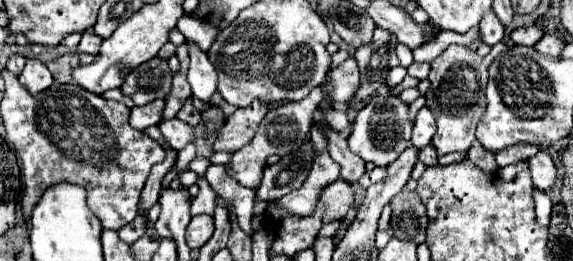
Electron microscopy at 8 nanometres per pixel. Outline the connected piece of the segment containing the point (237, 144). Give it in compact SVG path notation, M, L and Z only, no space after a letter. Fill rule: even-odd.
M255 100L249 108L237 108L233 112L233 116L227 118L221 132L217 134L217 138L213 142L213 152L231 152L233 154L239 148L243 148L245 144L249 144L249 140L257 132L257 126L265 118L265 112L267 112L267 106L259 100Z

